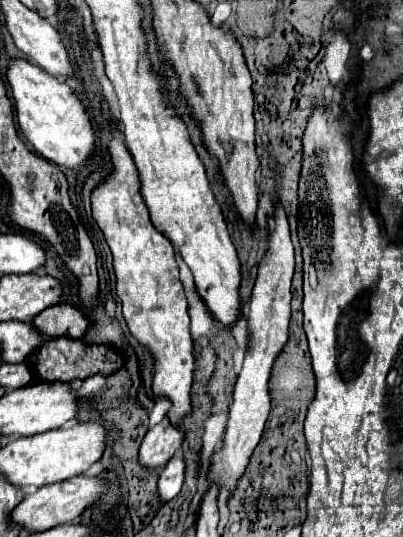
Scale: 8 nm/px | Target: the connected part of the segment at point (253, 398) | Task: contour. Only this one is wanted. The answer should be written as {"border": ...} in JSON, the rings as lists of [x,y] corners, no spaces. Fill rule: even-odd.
{"border":[[[278,203],[276,205],[276,211],[274,211],[274,233],[270,235],[268,239],[268,251],[266,251],[266,257],[262,259],[260,263],[260,271],[258,271],[258,277],[256,277],[256,285],[252,289],[252,299],[250,299],[250,311],[246,315],[246,321],[248,321],[248,337],[246,337],[246,351],[244,351],[244,363],[242,363],[242,371],[238,375],[238,381],[234,385],[234,395],[232,395],[232,405],[230,405],[230,417],[228,417],[228,425],[226,425],[226,433],[224,433],[224,443],[222,443],[222,449],[220,453],[216,453],[212,457],[212,467],[210,467],[210,473],[208,477],[212,481],[216,481],[220,487],[226,487],[226,491],[230,493],[230,489],[234,489],[236,481],[240,479],[240,475],[244,473],[246,465],[248,465],[248,457],[252,455],[254,447],[258,445],[260,441],[260,435],[262,435],[262,429],[264,429],[264,423],[268,419],[268,413],[270,413],[270,397],[268,397],[268,379],[270,379],[270,369],[272,369],[272,363],[276,359],[276,355],[280,353],[280,349],[284,347],[286,339],[288,339],[288,321],[290,321],[290,299],[292,299],[292,293],[290,293],[290,281],[292,281],[292,275],[294,275],[294,245],[290,241],[290,229],[288,229],[288,221],[286,221],[286,213],[282,209],[282,205]]]}

